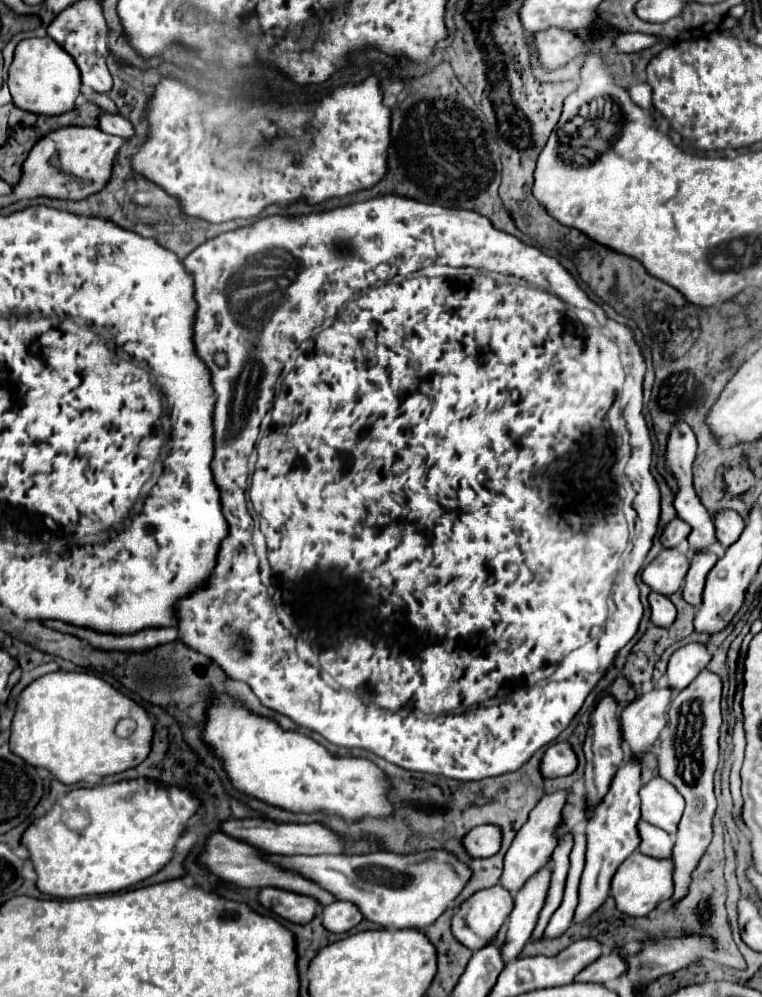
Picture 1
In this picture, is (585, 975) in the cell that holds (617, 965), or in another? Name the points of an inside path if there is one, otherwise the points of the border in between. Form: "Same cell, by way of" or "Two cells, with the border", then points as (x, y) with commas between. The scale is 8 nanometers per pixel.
Same cell, by way of (592, 970)

